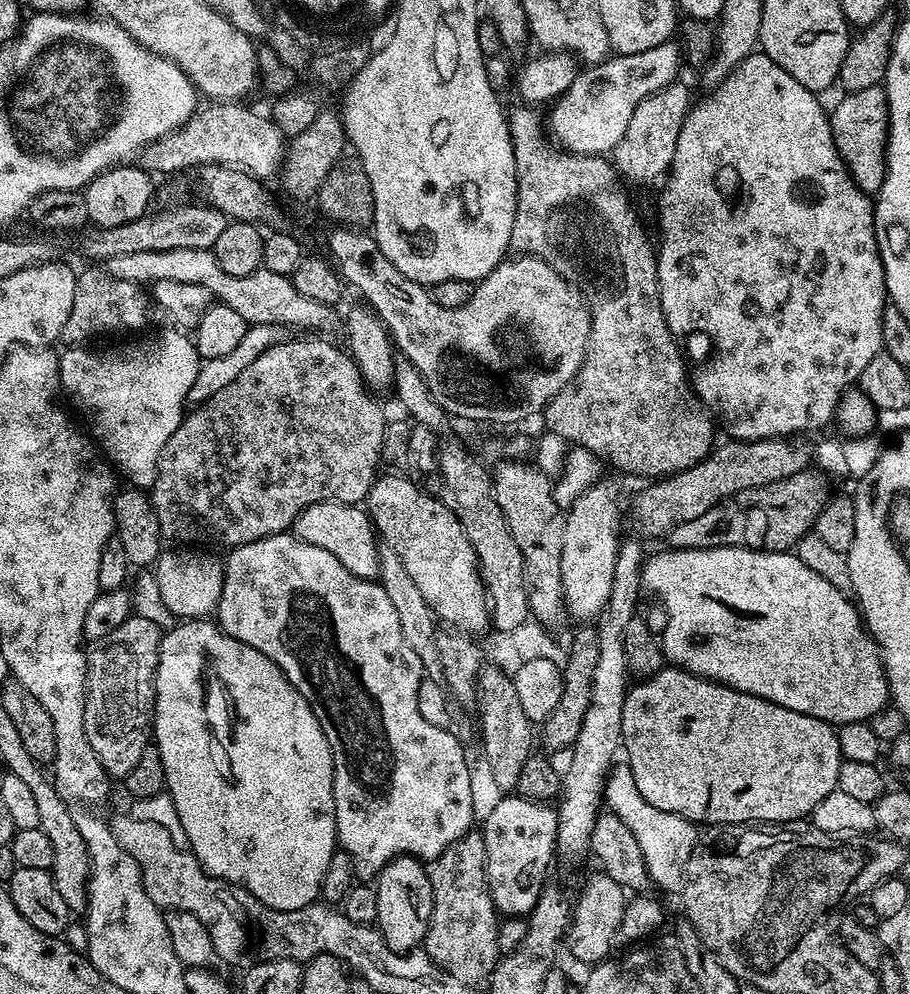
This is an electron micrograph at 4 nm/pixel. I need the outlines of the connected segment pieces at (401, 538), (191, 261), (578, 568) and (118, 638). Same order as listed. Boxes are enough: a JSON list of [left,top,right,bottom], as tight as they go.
[[366,475,490,634],[106,250,329,329],[562,482,621,622],[84,614,162,778]]

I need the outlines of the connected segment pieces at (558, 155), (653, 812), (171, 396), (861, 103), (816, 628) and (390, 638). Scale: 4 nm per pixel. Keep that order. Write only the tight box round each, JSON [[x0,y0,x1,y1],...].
[[507,106,714,478],[603,762,698,893],[60,331,201,490],[831,87,888,194],[641,546,889,726],[218,532,476,878]]

